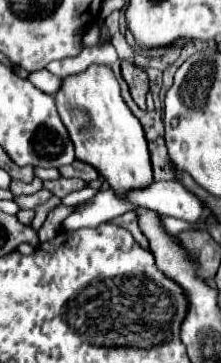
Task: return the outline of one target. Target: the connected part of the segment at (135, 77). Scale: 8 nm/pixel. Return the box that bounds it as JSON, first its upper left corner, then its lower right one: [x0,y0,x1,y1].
[121,61,148,108]

